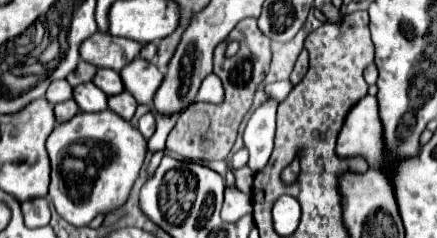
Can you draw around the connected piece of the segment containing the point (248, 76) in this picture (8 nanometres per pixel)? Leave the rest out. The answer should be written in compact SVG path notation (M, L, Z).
M246 18L238 22L238 26L230 32L228 42L238 40L240 50L232 56L224 56L226 44L218 46L216 56L214 56L214 74L222 80L224 86L224 102L222 104L208 104L208 102L198 102L188 106L188 110L178 118L176 126L172 128L166 148L180 154L184 160L192 162L210 162L210 160L224 160L228 152L232 150L238 134L238 124L242 122L244 114L252 106L254 92L258 84L266 76L266 68L270 66L270 40L260 32L258 24L254 18Z

